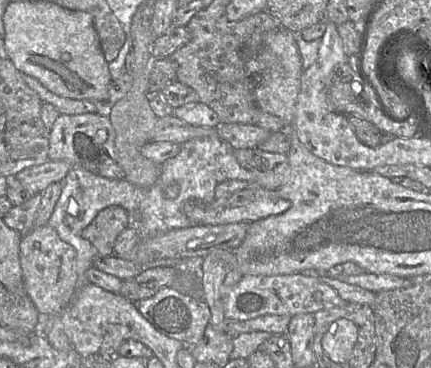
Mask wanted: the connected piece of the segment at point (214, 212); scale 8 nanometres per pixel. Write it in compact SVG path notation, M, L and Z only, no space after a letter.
M250 184L241 191L235 192L226 198L214 199L210 203L189 199L183 204L182 211L193 225L224 225L257 221L281 214L290 207L291 202L278 196L276 190L269 190L256 184Z

